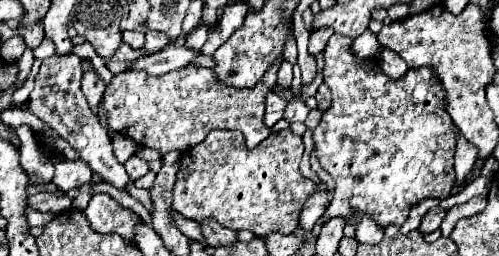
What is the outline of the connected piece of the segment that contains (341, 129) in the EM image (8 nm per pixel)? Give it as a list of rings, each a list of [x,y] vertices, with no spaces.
[[[333,35],[329,39],[329,49],[325,47],[325,69],[323,69],[323,77],[325,77],[325,85],[331,89],[333,93],[333,101],[331,101],[331,107],[327,111],[323,111],[323,117],[321,117],[321,123],[315,127],[313,131],[313,141],[315,141],[315,155],[321,163],[321,167],[335,179],[335,191],[333,191],[333,199],[323,215],[325,221],[333,219],[333,217],[345,217],[345,223],[357,227],[357,213],[367,213],[379,227],[389,227],[389,225],[397,225],[401,227],[405,221],[407,221],[407,215],[411,211],[413,205],[417,205],[421,199],[445,199],[451,195],[453,191],[453,183],[455,183],[455,171],[453,171],[453,153],[455,153],[455,127],[453,127],[453,121],[451,117],[447,115],[445,111],[445,91],[441,85],[437,85],[437,81],[431,77],[431,71],[429,69],[409,69],[401,79],[393,81],[389,79],[381,69],[379,69],[379,63],[377,59],[359,59],[351,53],[351,43],[353,39],[349,37],[343,37],[343,35]]]

